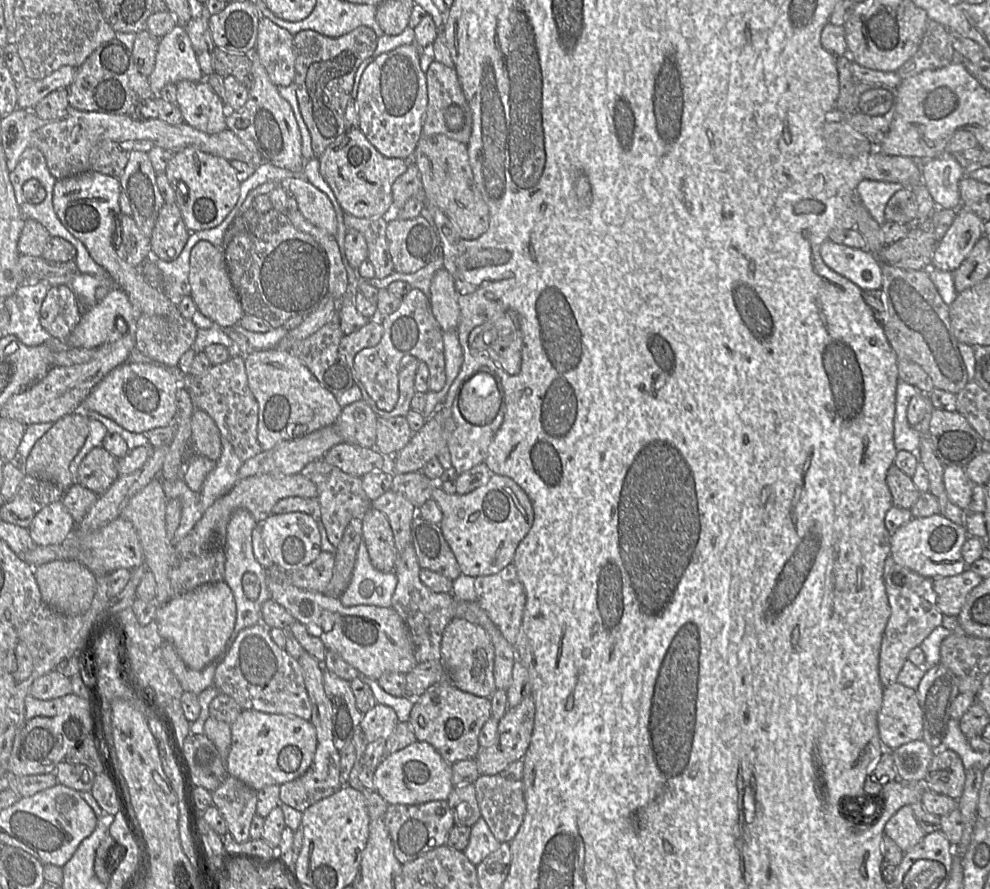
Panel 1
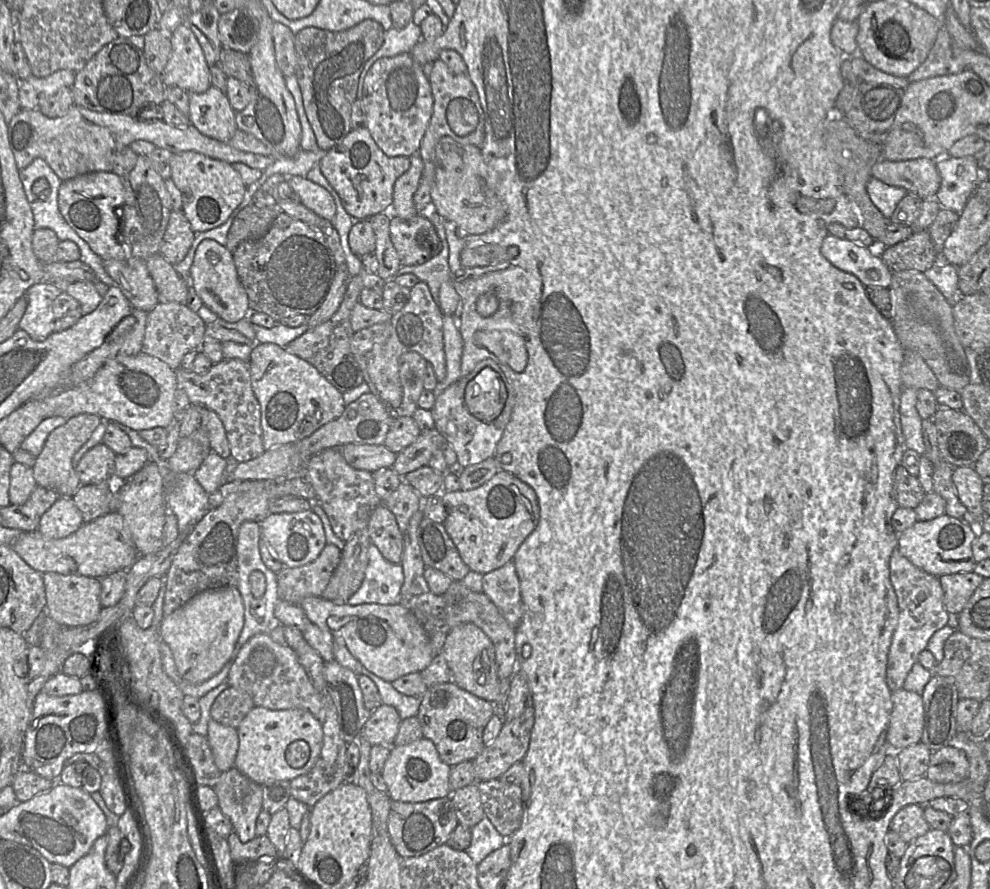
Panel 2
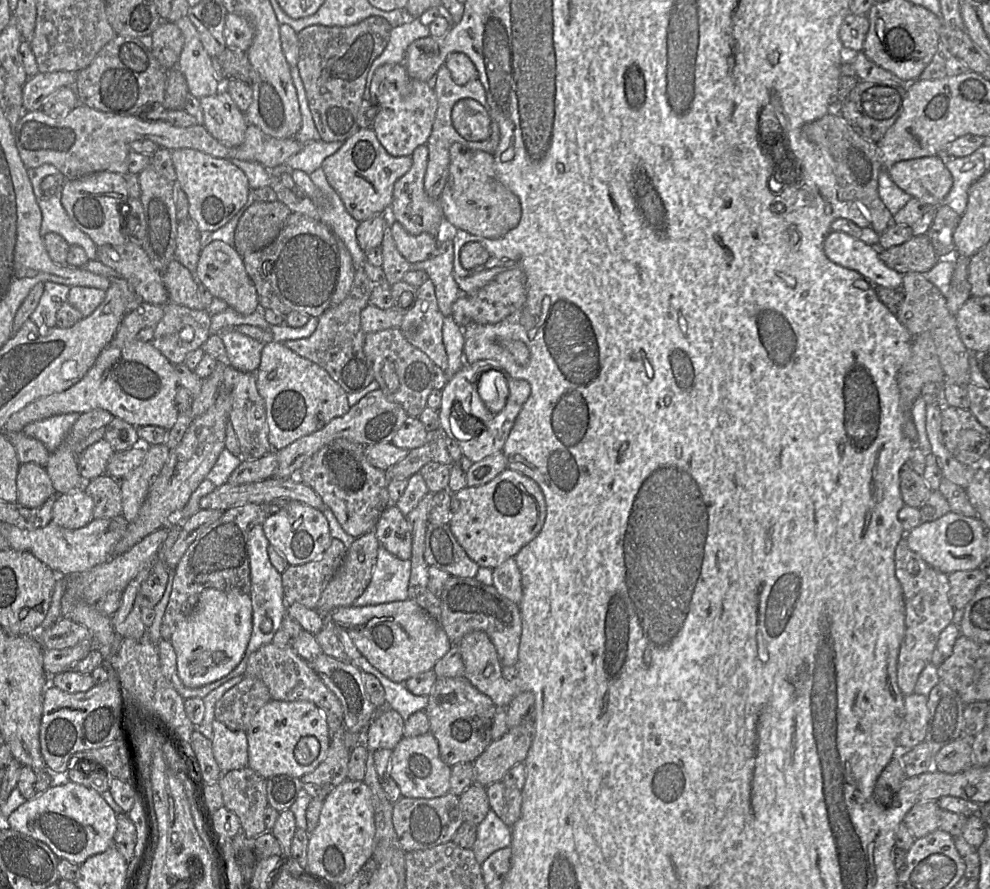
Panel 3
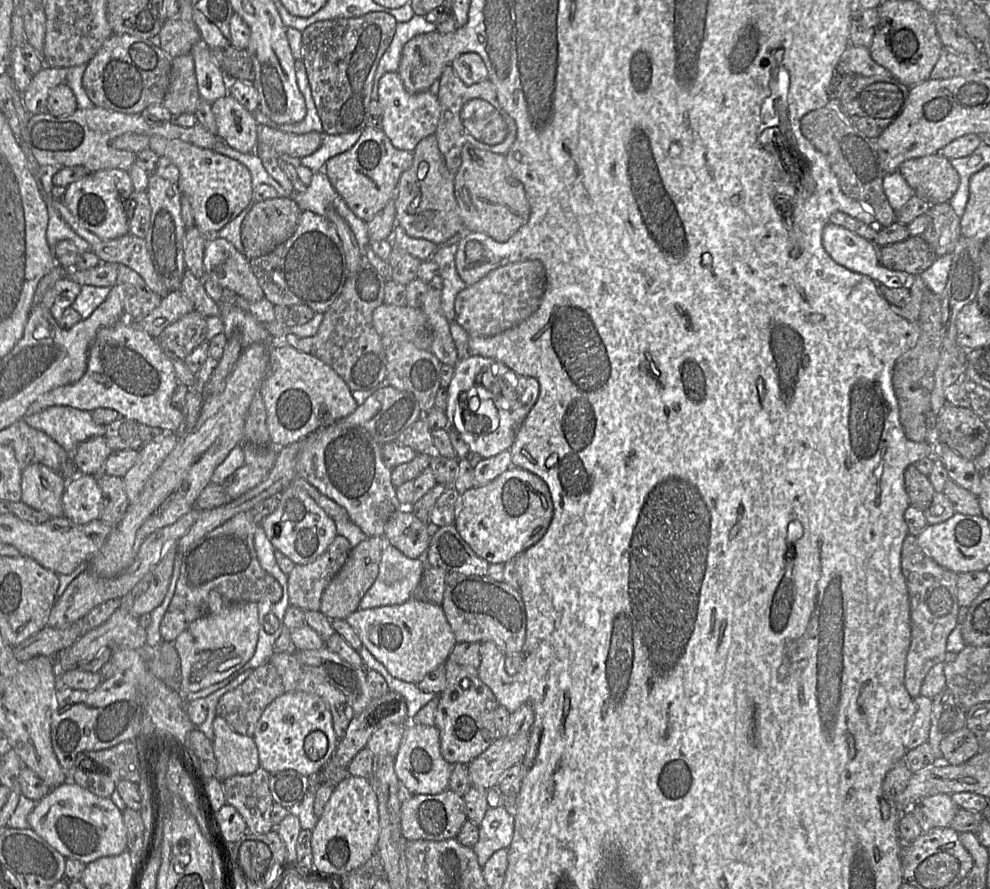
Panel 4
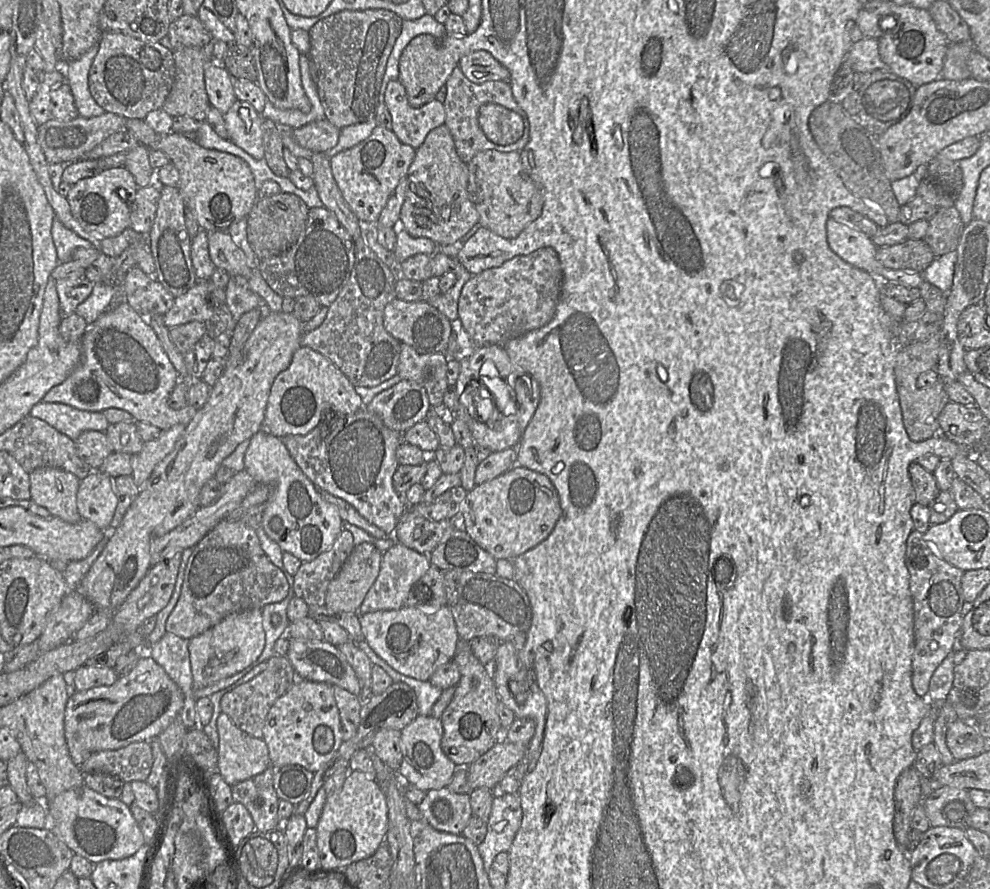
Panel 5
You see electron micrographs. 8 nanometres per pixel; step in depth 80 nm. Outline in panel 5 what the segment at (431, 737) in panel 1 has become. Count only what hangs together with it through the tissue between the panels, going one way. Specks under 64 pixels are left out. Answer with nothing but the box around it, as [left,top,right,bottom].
[440,639,503,767]

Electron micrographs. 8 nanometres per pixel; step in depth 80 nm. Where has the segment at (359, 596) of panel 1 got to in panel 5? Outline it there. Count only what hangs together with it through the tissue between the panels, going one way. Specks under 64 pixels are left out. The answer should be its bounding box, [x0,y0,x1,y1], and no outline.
[359,543,431,614]

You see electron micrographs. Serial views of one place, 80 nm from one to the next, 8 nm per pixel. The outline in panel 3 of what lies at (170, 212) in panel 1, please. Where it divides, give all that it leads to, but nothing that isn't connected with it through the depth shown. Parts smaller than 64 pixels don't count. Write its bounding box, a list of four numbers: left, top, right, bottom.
[175,218,202,275]

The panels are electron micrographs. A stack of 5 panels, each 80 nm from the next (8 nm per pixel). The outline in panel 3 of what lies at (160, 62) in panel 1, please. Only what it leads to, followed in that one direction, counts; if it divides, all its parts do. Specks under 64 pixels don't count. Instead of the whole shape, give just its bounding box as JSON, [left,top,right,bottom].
[176,16,223,98]

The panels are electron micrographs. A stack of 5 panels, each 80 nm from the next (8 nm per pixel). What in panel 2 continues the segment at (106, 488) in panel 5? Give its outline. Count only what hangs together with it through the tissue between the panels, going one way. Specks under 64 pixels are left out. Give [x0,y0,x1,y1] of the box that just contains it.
[37,497,84,539]

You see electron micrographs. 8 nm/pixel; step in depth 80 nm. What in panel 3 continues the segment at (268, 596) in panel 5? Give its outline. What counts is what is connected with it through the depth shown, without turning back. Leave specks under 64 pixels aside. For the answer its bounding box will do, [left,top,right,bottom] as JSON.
[161,503,267,639]

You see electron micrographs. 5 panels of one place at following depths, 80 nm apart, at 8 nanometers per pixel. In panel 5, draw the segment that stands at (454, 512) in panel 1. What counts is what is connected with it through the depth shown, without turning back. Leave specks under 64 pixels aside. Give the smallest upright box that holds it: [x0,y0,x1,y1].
[459,466,562,560]

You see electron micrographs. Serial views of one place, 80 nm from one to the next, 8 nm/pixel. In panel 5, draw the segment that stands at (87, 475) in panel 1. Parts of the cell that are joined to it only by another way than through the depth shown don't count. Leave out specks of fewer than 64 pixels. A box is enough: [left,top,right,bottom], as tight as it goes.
[74,431,113,471]

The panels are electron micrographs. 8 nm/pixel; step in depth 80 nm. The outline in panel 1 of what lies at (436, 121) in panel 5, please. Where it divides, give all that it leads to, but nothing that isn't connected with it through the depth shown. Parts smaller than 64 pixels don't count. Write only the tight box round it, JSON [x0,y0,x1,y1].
[355,43,428,160]

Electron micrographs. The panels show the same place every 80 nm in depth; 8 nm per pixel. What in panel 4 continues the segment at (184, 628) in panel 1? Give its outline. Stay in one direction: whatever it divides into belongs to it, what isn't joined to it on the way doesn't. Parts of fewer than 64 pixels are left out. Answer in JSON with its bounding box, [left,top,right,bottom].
[172,591,258,692]

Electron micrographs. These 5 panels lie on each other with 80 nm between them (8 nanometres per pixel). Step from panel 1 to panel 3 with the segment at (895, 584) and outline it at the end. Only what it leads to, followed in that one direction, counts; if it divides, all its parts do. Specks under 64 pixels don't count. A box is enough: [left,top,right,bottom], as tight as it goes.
[894,538,954,696]

